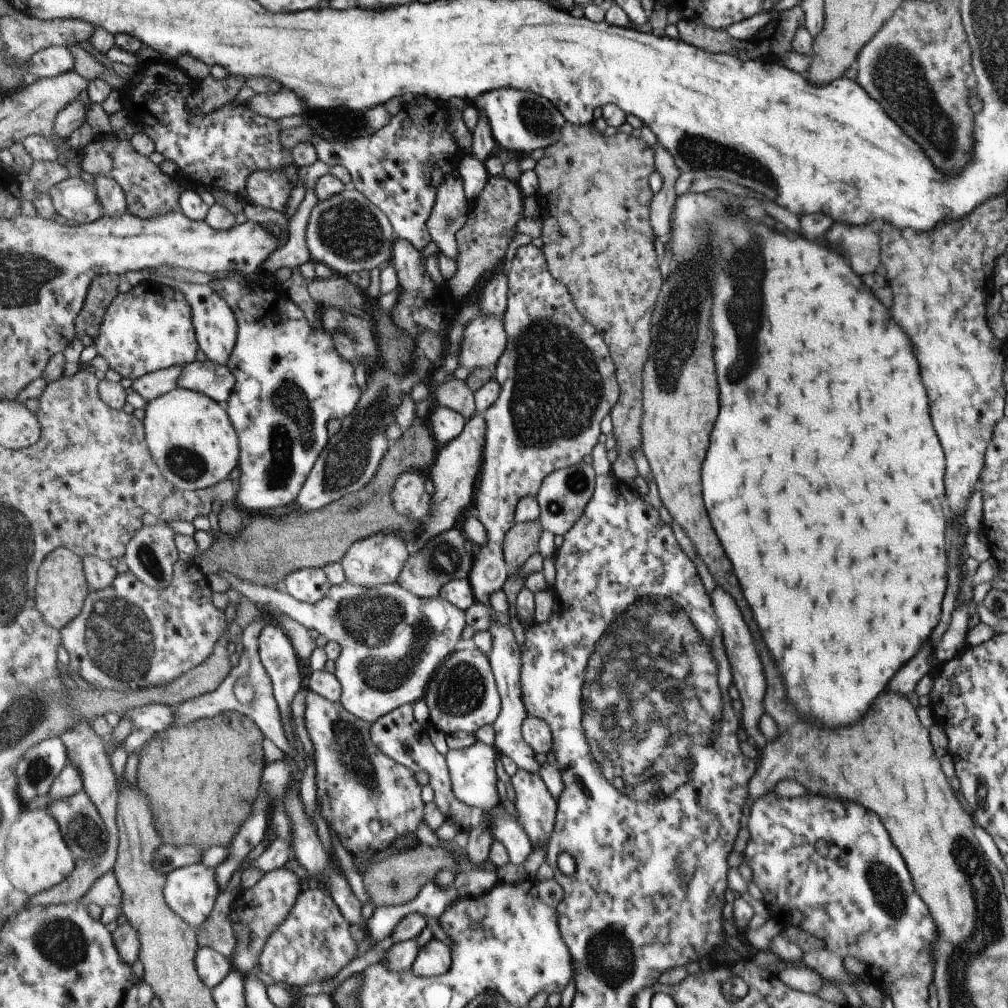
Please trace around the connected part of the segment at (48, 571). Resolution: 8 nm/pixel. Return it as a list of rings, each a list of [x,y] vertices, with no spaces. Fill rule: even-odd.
[[[58,548],[43,561],[39,571],[36,604],[47,624],[57,630],[63,630],[82,613],[89,595],[90,584],[85,572],[84,558],[81,555],[75,554],[71,549]]]

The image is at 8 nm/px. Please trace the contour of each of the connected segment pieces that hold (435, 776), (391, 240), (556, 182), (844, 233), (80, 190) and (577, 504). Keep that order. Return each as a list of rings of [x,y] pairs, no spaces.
[[[404,704],[387,716],[381,717],[377,722],[372,723],[371,734],[372,741],[388,757],[394,758],[399,764],[405,765],[415,772],[426,772],[430,778],[429,786],[433,788],[435,794],[434,802],[445,816],[445,821],[449,825],[451,824],[456,832],[471,832],[476,822],[478,811],[472,806],[461,802],[455,794],[448,760],[431,742],[431,736],[427,732],[426,725],[422,725],[417,720],[414,713],[414,704]]]
[[[352,186],[341,194],[317,202],[317,206],[314,207],[308,222],[306,239],[314,263],[323,263],[334,274],[349,278],[351,273],[369,271],[373,268],[381,269],[385,262],[389,264],[394,255],[397,234],[387,214]]]
[[[567,123],[558,143],[547,147],[545,149],[545,156],[536,164],[535,171],[541,178],[540,193],[548,198],[547,202],[549,204],[547,215],[542,222],[543,228],[541,238],[543,246],[541,249],[546,253],[546,259],[548,260],[550,271],[553,276],[569,289],[570,295],[573,297],[574,303],[582,315],[591,322],[591,324],[595,324],[595,328],[602,334],[605,342],[610,346],[612,358],[616,366],[618,381],[622,388],[621,399],[618,400],[618,403],[610,412],[610,418],[613,422],[613,436],[616,440],[615,449],[617,452],[617,458],[612,467],[614,468],[613,472],[615,472],[617,477],[627,481],[629,479],[633,480],[633,478],[639,476],[635,454],[636,451],[639,451],[642,448],[643,444],[643,368],[645,368],[645,364],[647,364],[649,348],[651,348],[651,340],[653,340],[653,338],[651,338],[651,328],[653,328],[651,318],[653,318],[653,312],[655,312],[659,294],[661,294],[664,285],[663,276],[661,276],[661,270],[659,270],[659,262],[657,262],[659,254],[657,254],[657,250],[655,250],[655,239],[657,234],[651,224],[651,220],[649,220],[649,214],[651,214],[649,206],[651,206],[653,196],[656,195],[653,194],[653,190],[651,190],[651,186],[649,186],[649,178],[651,178],[651,174],[656,170],[656,149],[649,146],[643,138],[632,136],[629,133],[616,132],[611,136],[602,136],[599,132],[600,131],[595,128],[593,123],[591,125],[583,126]]]
[[[835,222],[829,232],[827,240],[833,246],[839,246],[855,274],[873,272],[879,264],[879,232],[871,230],[871,226],[847,226]]]
[[[80,177],[55,184],[49,192],[58,214],[80,224],[94,223],[106,212],[98,197],[98,189]]]
[[[585,462],[555,471],[547,476],[536,496],[540,504],[539,520],[544,528],[565,536],[583,516],[586,506],[593,498],[597,476],[595,467]]]

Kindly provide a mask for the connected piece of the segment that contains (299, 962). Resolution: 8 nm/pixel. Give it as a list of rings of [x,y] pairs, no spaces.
[[[318,888],[301,893],[291,914],[274,931],[261,954],[262,972],[286,986],[331,980],[359,956],[357,942],[351,936],[351,923],[333,897]]]

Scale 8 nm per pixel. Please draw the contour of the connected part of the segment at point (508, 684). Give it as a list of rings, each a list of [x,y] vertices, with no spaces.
[[[495,623],[491,626],[489,632],[494,638],[492,653],[489,656],[490,663],[492,664],[494,675],[498,681],[500,696],[502,697],[502,711],[493,724],[496,730],[495,748],[501,757],[508,756],[512,758],[520,769],[525,769],[530,773],[538,773],[542,764],[535,758],[535,749],[527,744],[522,733],[523,723],[527,720],[529,714],[523,696],[523,659],[521,650],[519,650],[519,644],[515,640],[515,634],[507,626]]]

